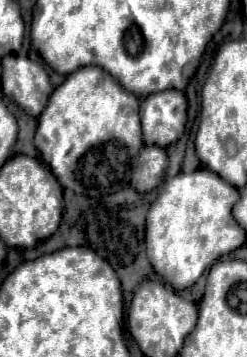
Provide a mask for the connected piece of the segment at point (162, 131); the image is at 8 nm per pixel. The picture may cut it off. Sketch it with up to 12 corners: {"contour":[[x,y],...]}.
{"contour":[[169,89],[141,99],[145,145],[183,135],[187,99]]}

